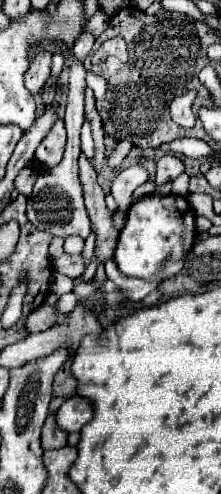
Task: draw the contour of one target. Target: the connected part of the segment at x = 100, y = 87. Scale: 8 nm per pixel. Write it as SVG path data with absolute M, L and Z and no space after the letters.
M92 72L86 74L86 82L88 82L88 86L94 90L94 96L96 96L96 98L102 98L102 96L106 94L106 90L108 90L106 80L100 78L100 76L96 76L96 74L92 74Z

